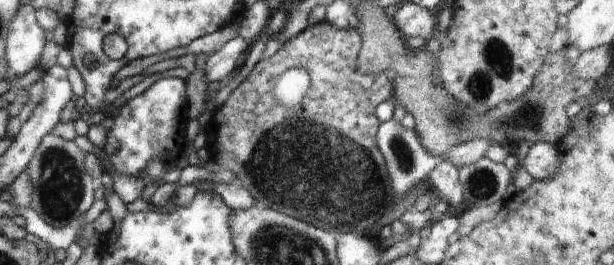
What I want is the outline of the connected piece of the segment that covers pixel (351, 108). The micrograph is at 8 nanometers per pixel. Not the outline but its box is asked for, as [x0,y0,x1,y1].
[207,20,397,235]

